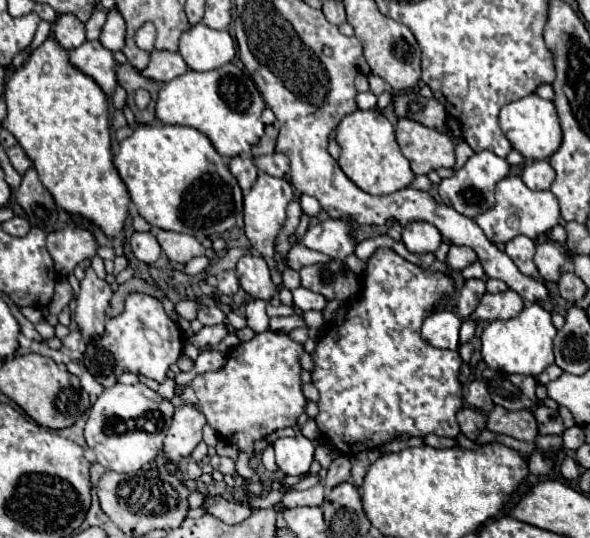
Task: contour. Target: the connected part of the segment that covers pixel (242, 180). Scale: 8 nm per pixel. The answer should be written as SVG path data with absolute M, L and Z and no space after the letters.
M241 155L233 157L229 163L229 169L235 175L235 179L239 181L239 187L243 189L243 193L249 191L249 187L257 181L257 167L255 167L253 159L249 159L249 157L241 157Z

